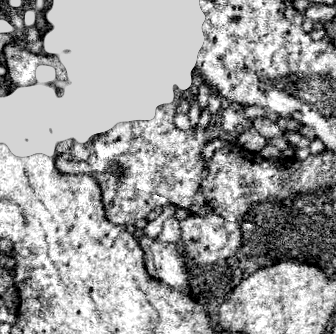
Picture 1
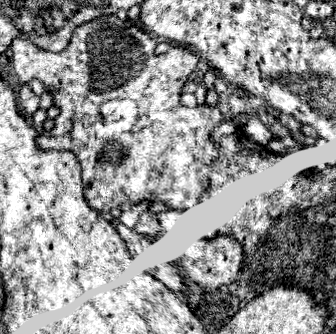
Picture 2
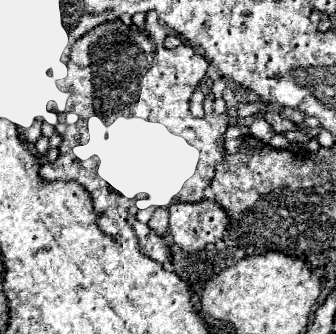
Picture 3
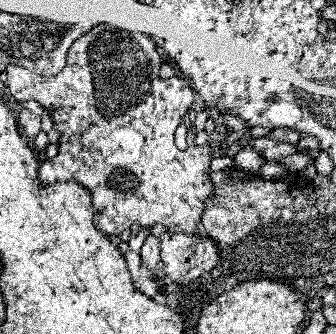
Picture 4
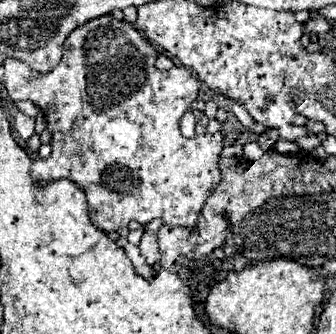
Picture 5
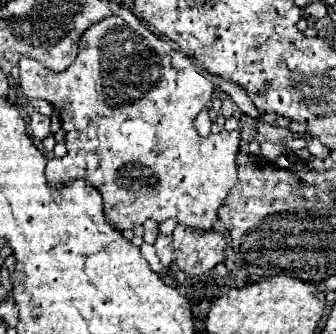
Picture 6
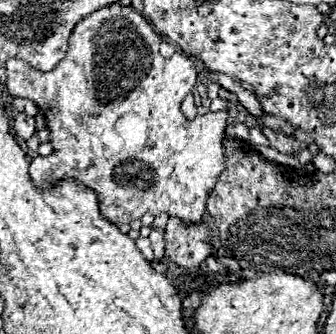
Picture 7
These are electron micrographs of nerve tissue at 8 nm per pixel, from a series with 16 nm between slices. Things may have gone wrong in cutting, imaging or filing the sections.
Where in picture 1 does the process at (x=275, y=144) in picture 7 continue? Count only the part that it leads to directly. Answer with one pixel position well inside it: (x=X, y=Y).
(x=269, y=130)

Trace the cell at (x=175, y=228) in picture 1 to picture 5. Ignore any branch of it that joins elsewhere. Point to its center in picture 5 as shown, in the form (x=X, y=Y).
(x=148, y=246)

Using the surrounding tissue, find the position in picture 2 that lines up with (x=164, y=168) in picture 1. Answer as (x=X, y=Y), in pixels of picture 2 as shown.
(x=169, y=152)

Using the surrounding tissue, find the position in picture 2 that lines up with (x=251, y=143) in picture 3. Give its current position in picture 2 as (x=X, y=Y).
(x=249, y=144)

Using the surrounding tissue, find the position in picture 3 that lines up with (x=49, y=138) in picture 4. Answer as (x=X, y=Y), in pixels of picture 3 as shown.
(x=49, y=143)

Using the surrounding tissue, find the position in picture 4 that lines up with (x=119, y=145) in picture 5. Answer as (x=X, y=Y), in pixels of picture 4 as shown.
(x=125, y=151)

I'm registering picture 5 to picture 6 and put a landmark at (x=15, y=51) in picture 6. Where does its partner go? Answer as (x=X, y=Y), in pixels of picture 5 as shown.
(x=0, y=52)

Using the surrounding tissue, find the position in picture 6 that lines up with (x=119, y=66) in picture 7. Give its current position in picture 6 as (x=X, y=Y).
(x=125, y=73)

